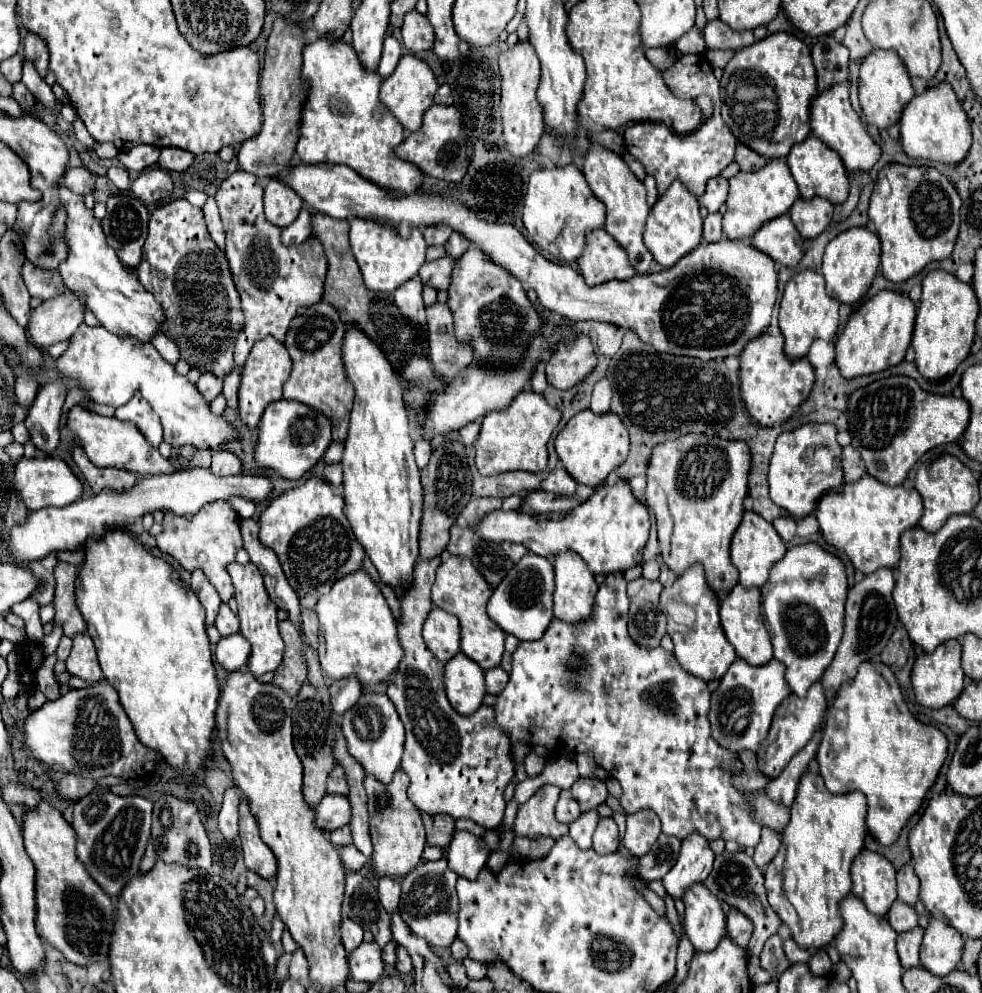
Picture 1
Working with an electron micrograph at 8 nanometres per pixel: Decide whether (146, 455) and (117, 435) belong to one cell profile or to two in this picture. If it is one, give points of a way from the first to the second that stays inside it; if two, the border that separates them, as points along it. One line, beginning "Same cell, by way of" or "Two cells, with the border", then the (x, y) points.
Same cell, by way of (134, 442)

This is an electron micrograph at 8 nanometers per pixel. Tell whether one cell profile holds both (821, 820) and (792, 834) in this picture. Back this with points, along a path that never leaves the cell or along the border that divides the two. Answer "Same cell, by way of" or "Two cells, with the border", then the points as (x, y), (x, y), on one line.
Same cell, by way of (821, 829)

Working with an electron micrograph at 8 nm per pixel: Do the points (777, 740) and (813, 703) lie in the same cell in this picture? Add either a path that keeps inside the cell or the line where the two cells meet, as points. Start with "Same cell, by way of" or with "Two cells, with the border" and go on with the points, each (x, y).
Same cell, by way of (790, 747)

